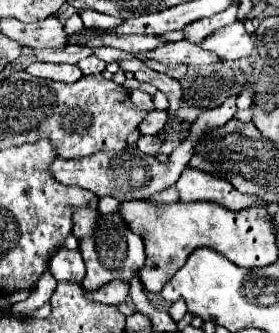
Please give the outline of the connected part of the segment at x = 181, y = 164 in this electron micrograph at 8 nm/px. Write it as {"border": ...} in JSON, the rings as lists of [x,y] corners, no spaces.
{"border":[[[235,97],[227,99],[223,105],[205,111],[193,125],[189,131],[189,137],[169,155],[169,159],[165,163],[157,161],[151,155],[141,153],[139,149],[125,149],[125,151],[113,151],[113,153],[93,153],[93,157],[83,157],[83,159],[61,159],[55,157],[49,165],[51,175],[63,183],[63,185],[79,185],[83,189],[93,191],[97,197],[103,195],[111,195],[117,201],[133,201],[133,199],[149,199],[153,193],[159,193],[171,185],[175,185],[175,181],[179,179],[181,171],[187,167],[189,157],[193,155],[193,149],[197,145],[197,141],[205,135],[211,133],[213,129],[219,129],[221,125],[225,125],[229,119],[233,119],[237,107],[235,107]]]}

